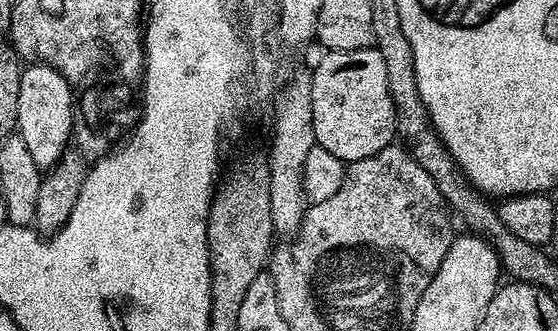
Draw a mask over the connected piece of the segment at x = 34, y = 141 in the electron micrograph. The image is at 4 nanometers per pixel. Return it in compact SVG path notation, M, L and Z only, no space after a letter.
M30 64L21 69L19 82L19 112L17 123L17 135L21 136L24 146L28 148L28 154L32 154L32 162L40 170L49 170L57 164L62 153L67 151L71 143L71 132L76 119L76 96L73 96L72 85L59 74L55 68L49 68L47 64Z

